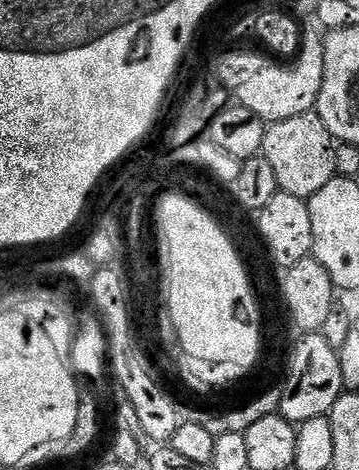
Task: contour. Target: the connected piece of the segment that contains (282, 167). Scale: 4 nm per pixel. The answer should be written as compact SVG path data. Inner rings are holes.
M316 110L291 117L287 121L268 124L261 146L261 155L267 165L271 165L278 188L306 201L337 175L336 152L333 134L327 125L323 125Z

